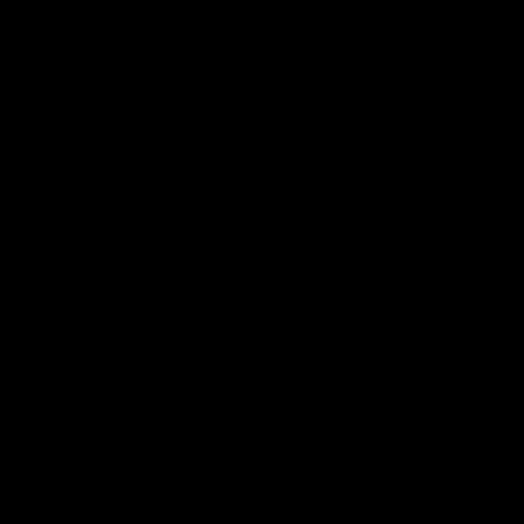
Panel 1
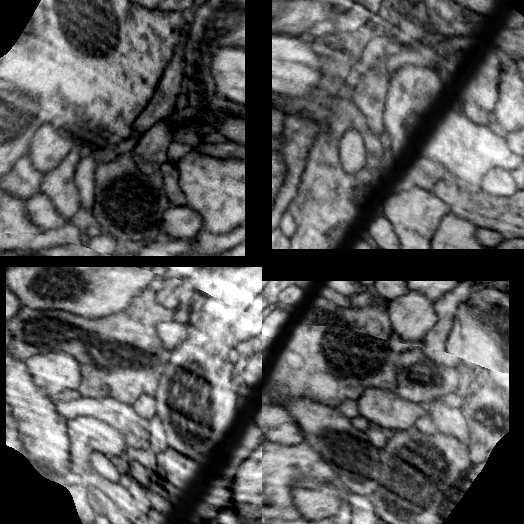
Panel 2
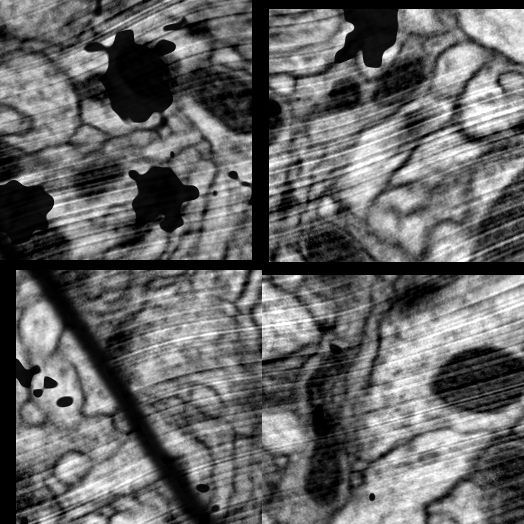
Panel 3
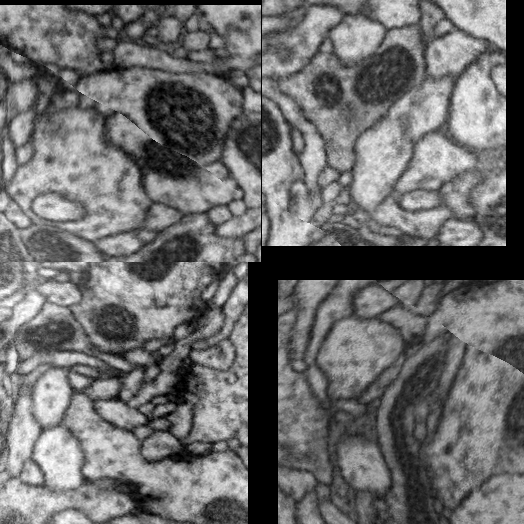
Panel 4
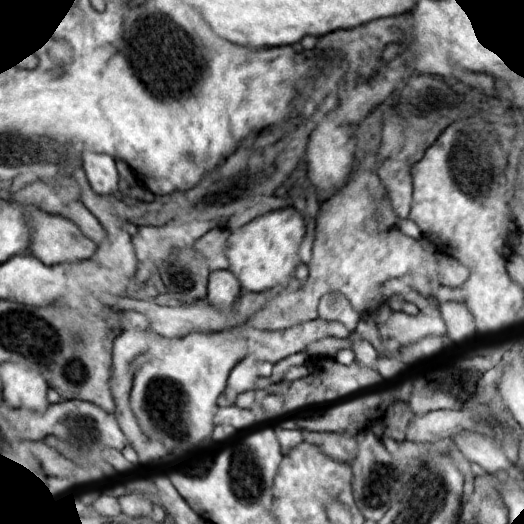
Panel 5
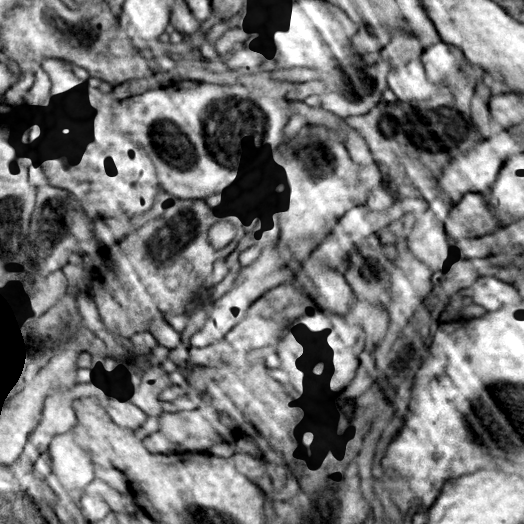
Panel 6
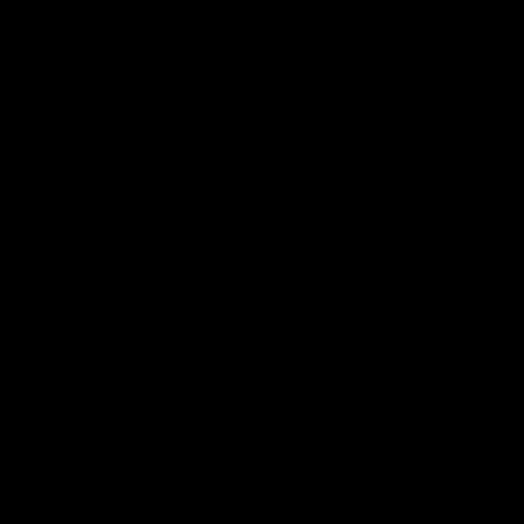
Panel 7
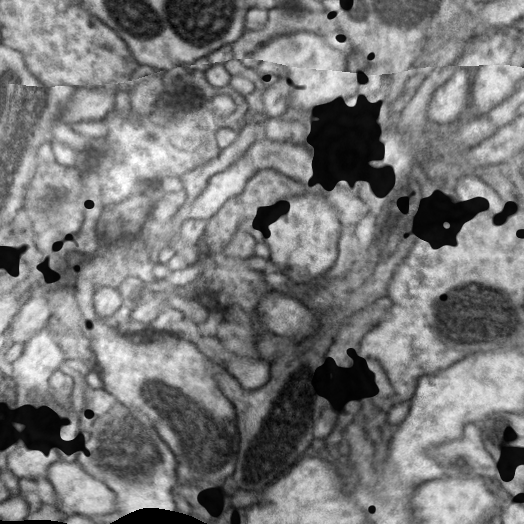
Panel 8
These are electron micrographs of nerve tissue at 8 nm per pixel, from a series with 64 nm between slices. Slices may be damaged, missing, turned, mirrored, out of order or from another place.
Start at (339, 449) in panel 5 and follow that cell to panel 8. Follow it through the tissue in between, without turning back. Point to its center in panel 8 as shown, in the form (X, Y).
(84, 105)

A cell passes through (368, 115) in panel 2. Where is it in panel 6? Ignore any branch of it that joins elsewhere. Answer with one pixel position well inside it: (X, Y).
(245, 464)

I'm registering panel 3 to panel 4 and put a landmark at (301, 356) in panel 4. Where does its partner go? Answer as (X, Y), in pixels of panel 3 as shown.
(236, 302)

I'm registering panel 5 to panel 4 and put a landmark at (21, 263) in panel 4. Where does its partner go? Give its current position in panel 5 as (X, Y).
(403, 475)

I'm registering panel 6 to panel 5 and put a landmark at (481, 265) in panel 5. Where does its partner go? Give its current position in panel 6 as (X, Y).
(146, 464)

